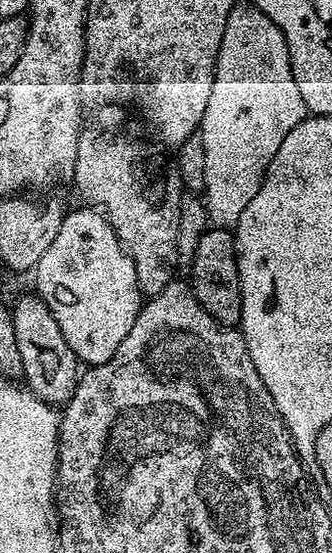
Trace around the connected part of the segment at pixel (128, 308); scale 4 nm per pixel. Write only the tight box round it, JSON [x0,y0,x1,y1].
[32,206,144,366]

